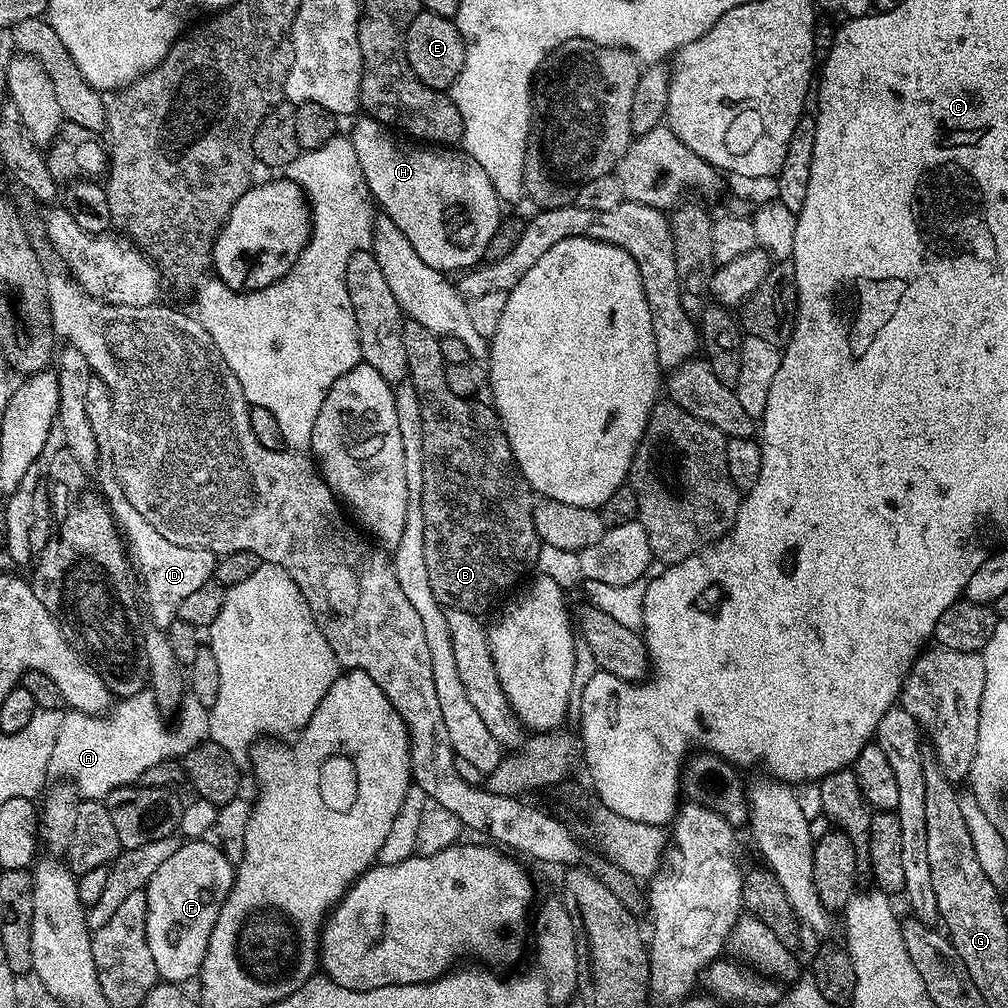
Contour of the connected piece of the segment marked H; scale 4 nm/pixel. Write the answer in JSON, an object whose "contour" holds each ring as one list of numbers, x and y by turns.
{"contour":[[360,114,352,122,350,139,360,172,364,175,364,187,379,211,389,216,394,226,398,226,398,230,410,238,410,246,414,246,418,258,422,258,426,266,434,266,445,274,477,267,484,260,484,251,490,246,490,238,494,238,494,230,498,230,502,219,502,201,486,170,482,170,482,166,478,166,478,162,474,162,474,158,470,158,463,150,452,146,425,146,420,142,409,142,372,116]]}

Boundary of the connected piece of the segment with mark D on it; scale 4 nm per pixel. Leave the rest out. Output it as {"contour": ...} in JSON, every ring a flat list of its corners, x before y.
{"contour":[[107,474,98,483,99,491,102,493,112,517,116,519,116,527,120,529,123,539,126,541,126,552,131,563,140,567,140,580,144,583,144,596,148,599,148,616,155,627,166,630,170,622,178,619,180,603,189,596,193,590,198,590,208,580,216,575,217,553,211,552,209,548,183,548,166,538,155,534,146,533,146,522,134,506,124,497,124,491,115,475]]}

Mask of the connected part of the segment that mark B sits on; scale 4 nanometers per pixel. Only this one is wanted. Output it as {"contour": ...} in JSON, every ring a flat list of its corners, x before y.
{"contour":[[405,319,402,346,408,363,407,379,414,394,418,394,418,406,422,409,422,522,430,590,434,590,434,598,445,609,484,614,499,592,506,591,519,576,527,577,533,571,531,568,540,556,542,545,538,530,534,530,534,493,516,464,496,409,487,403,479,404,479,399,453,394,446,386,440,337,426,330,422,322]]}

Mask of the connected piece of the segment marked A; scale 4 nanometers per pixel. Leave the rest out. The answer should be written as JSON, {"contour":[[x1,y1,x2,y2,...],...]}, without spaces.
{"contour":[[148,690,117,699,111,710,98,716,65,711,62,727,58,730,58,739,54,741,54,754,50,754,49,777,63,778,70,782,79,790,83,799,104,800,114,790,137,783,150,767,173,758,182,758,187,752,194,750,194,746,203,744,208,739,208,708,202,706,198,698,191,694,185,695,178,715,180,717,176,720,176,728,168,728,164,721,165,713,156,705,155,698]]}

